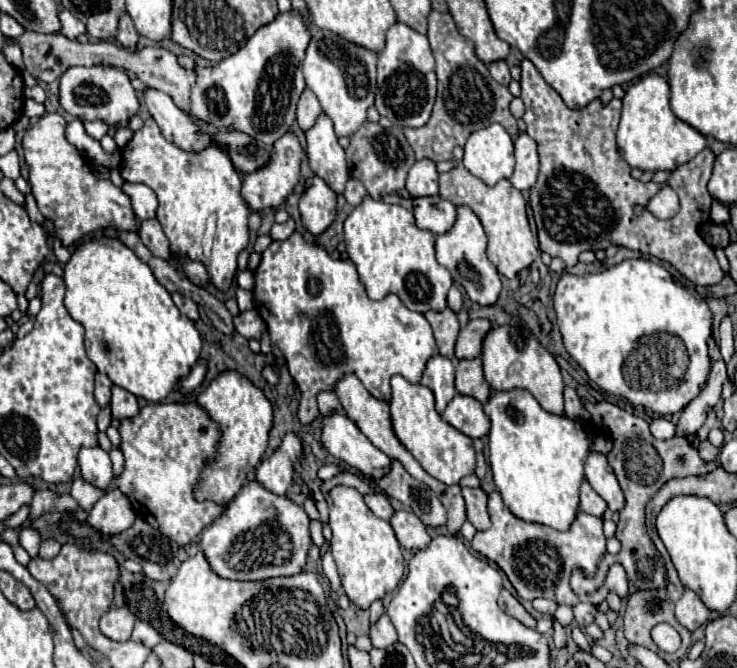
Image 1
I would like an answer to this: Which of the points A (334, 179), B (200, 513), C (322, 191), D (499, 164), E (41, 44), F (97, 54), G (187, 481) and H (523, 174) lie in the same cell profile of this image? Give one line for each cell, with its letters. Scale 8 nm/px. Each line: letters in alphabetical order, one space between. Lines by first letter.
A
B G
C
D
E F
H

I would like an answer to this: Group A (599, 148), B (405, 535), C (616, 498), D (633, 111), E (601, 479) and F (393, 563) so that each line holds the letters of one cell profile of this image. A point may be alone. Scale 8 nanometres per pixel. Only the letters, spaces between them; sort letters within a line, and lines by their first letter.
A
B
C E
D
F

